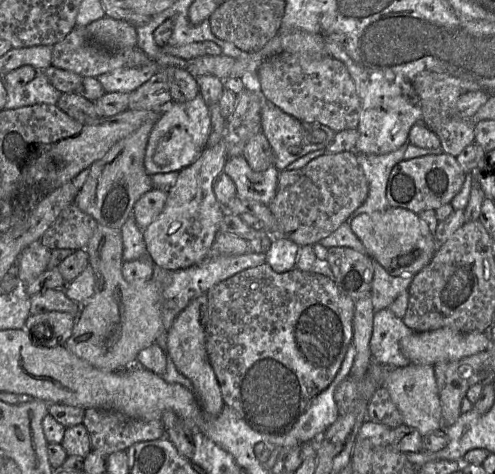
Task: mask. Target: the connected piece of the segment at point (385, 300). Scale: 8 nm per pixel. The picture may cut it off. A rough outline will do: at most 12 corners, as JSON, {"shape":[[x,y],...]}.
{"shape":[[375,259],[371,288],[375,311],[388,308],[413,275],[390,275]]}

